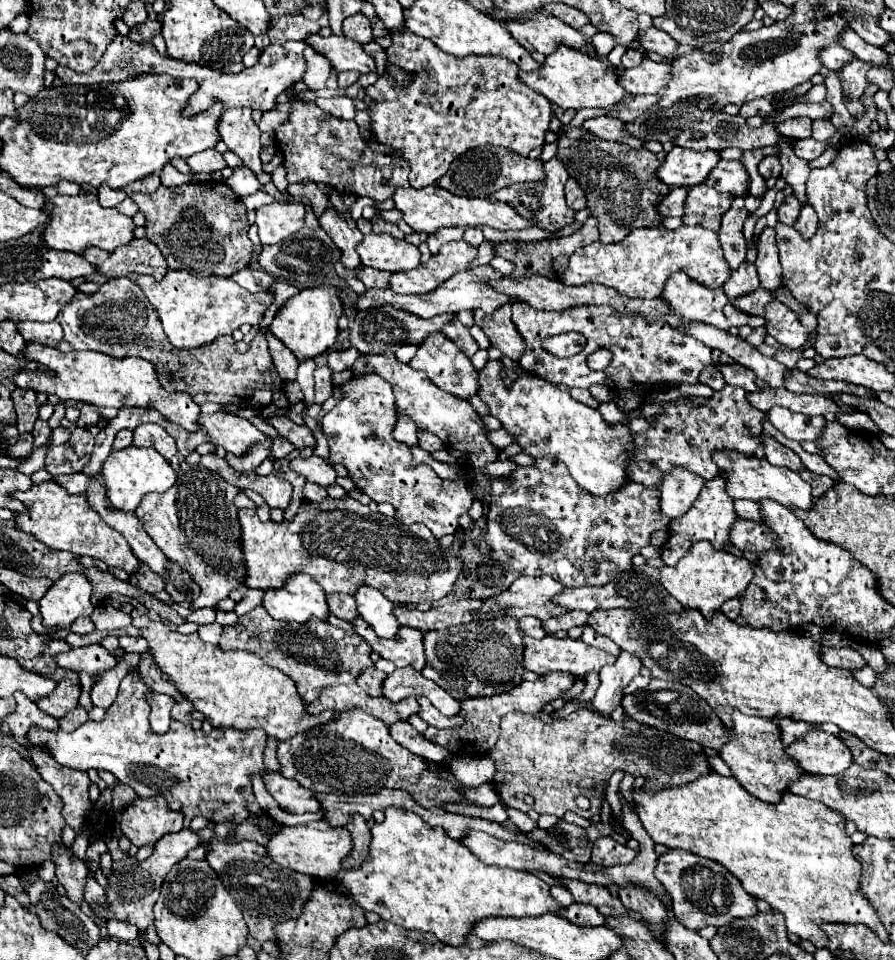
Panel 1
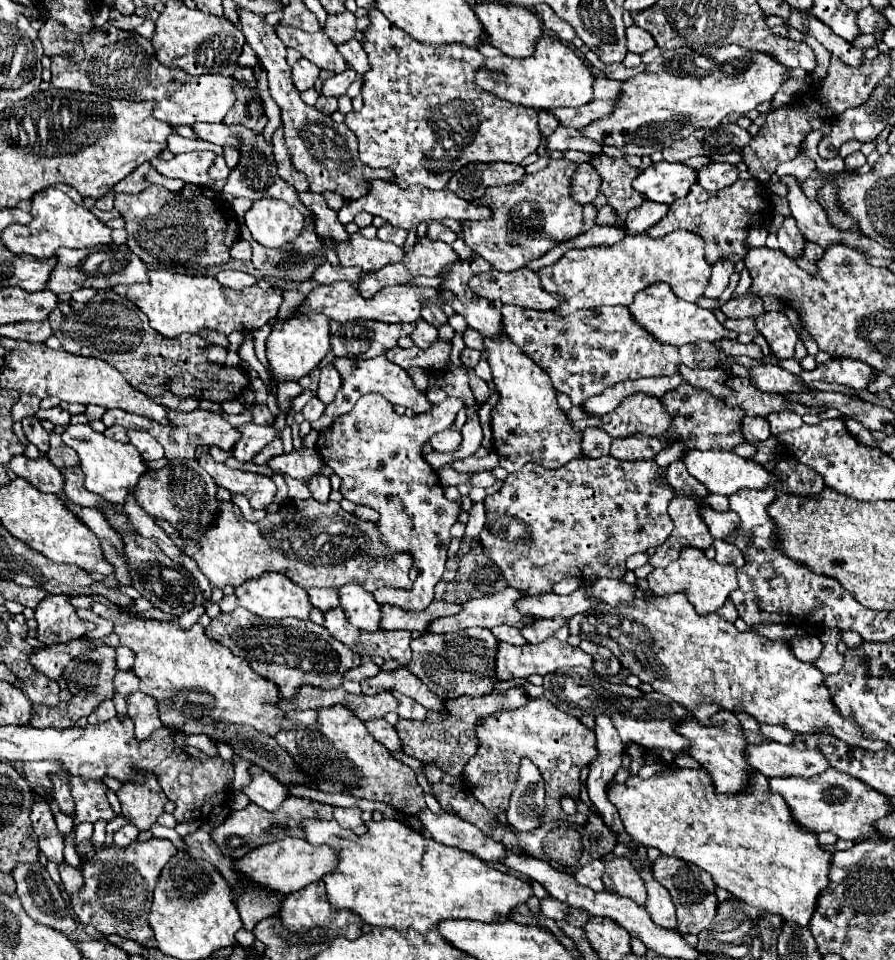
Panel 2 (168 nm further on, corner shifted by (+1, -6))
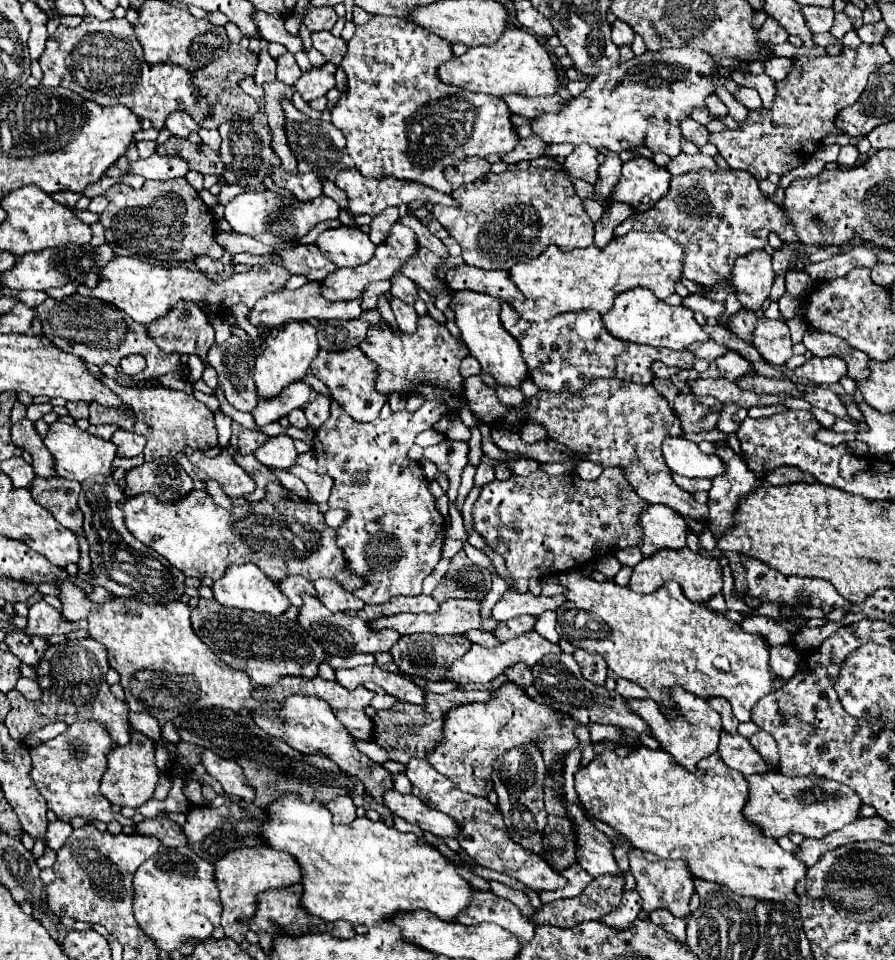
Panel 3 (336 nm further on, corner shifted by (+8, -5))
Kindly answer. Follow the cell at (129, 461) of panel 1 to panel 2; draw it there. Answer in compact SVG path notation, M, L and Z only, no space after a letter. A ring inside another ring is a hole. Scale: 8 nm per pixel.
M67 425L65 433L61 435L63 443L77 451L79 465L85 475L85 487L91 493L97 493L101 499L111 501L113 505L123 505L127 491L135 489L139 483L139 477L147 471L139 451L131 447L131 443L119 443L113 439L107 439L103 433L93 431L89 425Z

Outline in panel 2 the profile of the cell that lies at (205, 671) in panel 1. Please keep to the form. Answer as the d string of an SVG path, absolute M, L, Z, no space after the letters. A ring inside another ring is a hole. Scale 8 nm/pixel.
M93 603L91 611L113 621L113 633L119 635L119 645L135 653L133 673L141 681L141 691L157 701L157 711L163 727L181 729L187 719L213 715L231 723L247 723L257 731L275 735L281 725L275 721L275 703L281 699L277 687L251 671L245 659L231 655L227 647L209 639L195 623L191 629L181 629L177 621L155 621L131 617L131 613L109 611L101 603ZM181 695L181 707L173 705L173 697Z

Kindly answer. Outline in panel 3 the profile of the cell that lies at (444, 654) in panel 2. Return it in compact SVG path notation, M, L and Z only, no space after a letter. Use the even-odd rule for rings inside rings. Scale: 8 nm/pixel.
M412 634L412 636L402 636L390 650L390 654L394 656L394 664L398 666L400 672L410 674L410 676L418 676L424 680L432 680L438 682L444 678L444 674L448 672L448 666L454 660L460 660L466 652L468 646L472 646L472 642L468 642L468 638L464 638L464 634L456 634L456 636L436 636L436 634Z

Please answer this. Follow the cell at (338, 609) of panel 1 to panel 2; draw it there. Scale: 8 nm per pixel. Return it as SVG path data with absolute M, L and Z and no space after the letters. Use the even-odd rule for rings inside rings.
M311 587L307 589L309 601L313 607L327 611L327 607L337 607L339 605L339 595L335 589L319 589L319 587Z

